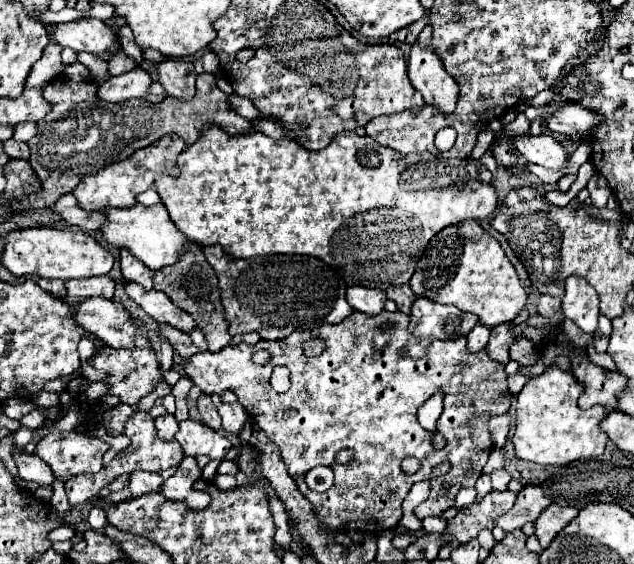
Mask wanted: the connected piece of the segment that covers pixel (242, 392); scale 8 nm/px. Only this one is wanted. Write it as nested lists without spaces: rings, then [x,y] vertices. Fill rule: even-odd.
[[[354,311],[346,321],[338,325],[322,325],[320,329],[314,331],[304,331],[304,333],[292,333],[290,337],[282,341],[260,341],[258,345],[248,345],[248,343],[238,343],[234,347],[226,347],[220,353],[210,353],[202,351],[190,357],[180,357],[174,353],[174,363],[184,369],[184,373],[192,379],[194,385],[198,385],[204,393],[212,395],[222,395],[222,391],[232,389],[238,397],[238,401],[244,405],[246,413],[254,417],[260,429],[264,429],[274,441],[282,453],[284,463],[288,465],[288,473],[294,477],[300,493],[312,503],[314,513],[318,515],[318,521],[322,527],[336,531],[336,533],[348,533],[348,531],[360,531],[360,533],[382,533],[392,527],[396,527],[402,519],[402,501],[408,495],[410,487],[416,481],[428,479],[432,473],[432,467],[438,465],[440,461],[448,459],[452,461],[452,471],[446,473],[444,477],[432,479],[432,489],[430,497],[420,503],[414,509],[414,515],[422,521],[424,517],[438,517],[446,509],[454,505],[454,497],[462,487],[474,487],[476,479],[482,475],[482,467],[488,461],[490,451],[494,449],[490,431],[488,431],[488,419],[494,415],[504,415],[510,409],[512,395],[508,391],[506,383],[506,373],[504,365],[498,365],[496,361],[490,361],[486,351],[482,353],[468,353],[466,349],[466,337],[460,337],[458,341],[440,341],[432,337],[414,337],[408,331],[408,315],[402,311],[390,313],[382,311],[374,317],[366,313]],[[390,321],[394,327],[388,331],[380,331],[380,323]],[[312,337],[322,337],[326,341],[326,349],[320,357],[306,357],[302,353],[304,341]],[[260,349],[266,349],[270,353],[270,359],[264,365],[256,365],[252,361],[252,355]],[[276,363],[284,363],[290,369],[290,379],[292,387],[286,393],[276,393],[270,387],[270,375]],[[438,389],[444,391],[444,411],[436,423],[438,431],[446,437],[448,445],[440,451],[434,451],[430,445],[432,433],[422,429],[418,423],[418,407],[434,395]],[[342,449],[352,449],[354,455],[348,463],[338,463],[336,455]],[[406,457],[416,457],[422,461],[422,469],[414,475],[404,475],[400,469],[402,459]],[[316,465],[326,465],[332,467],[336,475],[336,483],[326,491],[326,493],[314,493],[308,489],[304,475],[316,467]],[[448,485],[448,493],[442,495],[442,487]]]

